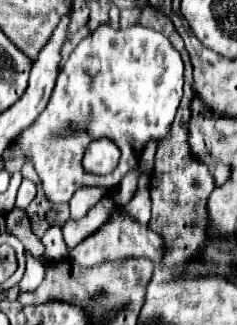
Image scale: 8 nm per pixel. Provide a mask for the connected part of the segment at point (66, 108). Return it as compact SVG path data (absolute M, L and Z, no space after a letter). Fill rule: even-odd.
M101 26L99 30L91 32L91 36L81 40L81 44L71 52L69 60L61 68L61 74L57 78L47 108L27 130L23 130L21 154L25 160L33 160L33 168L43 184L45 198L51 204L69 202L71 196L83 186L97 186L105 188L107 192L115 190L121 178L137 166L149 142L159 144L169 138L181 96L183 96L183 60L163 34L145 26L131 26L127 30L113 30L111 26ZM97 138L109 138L121 150L121 158L113 174L97 176L83 170L81 164L83 154L89 142Z

